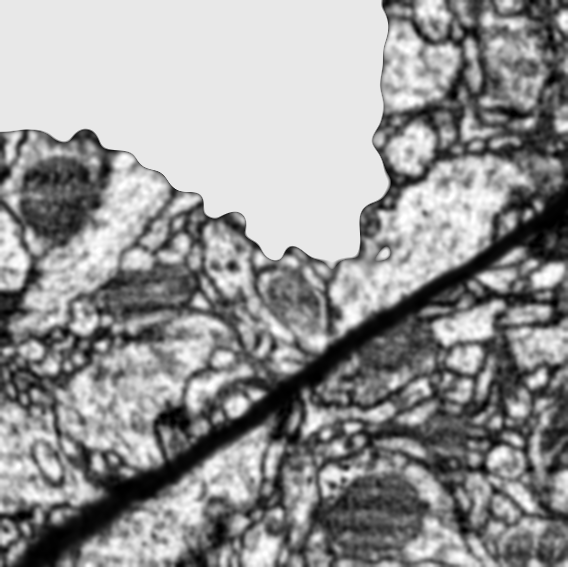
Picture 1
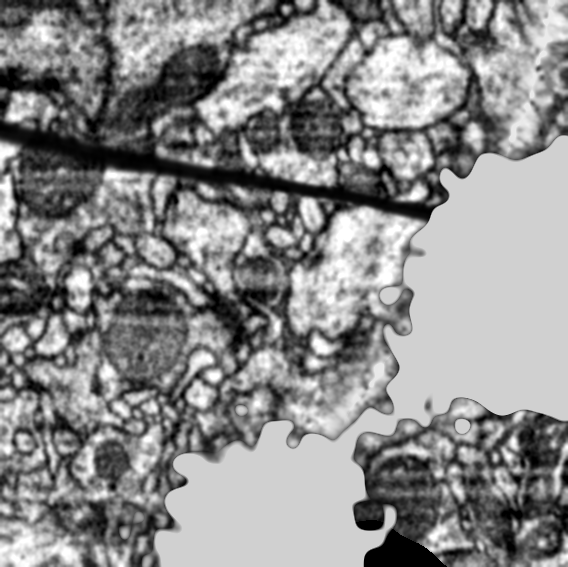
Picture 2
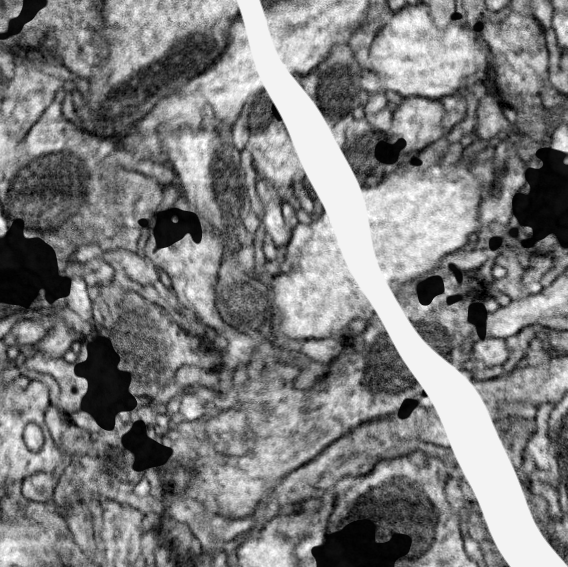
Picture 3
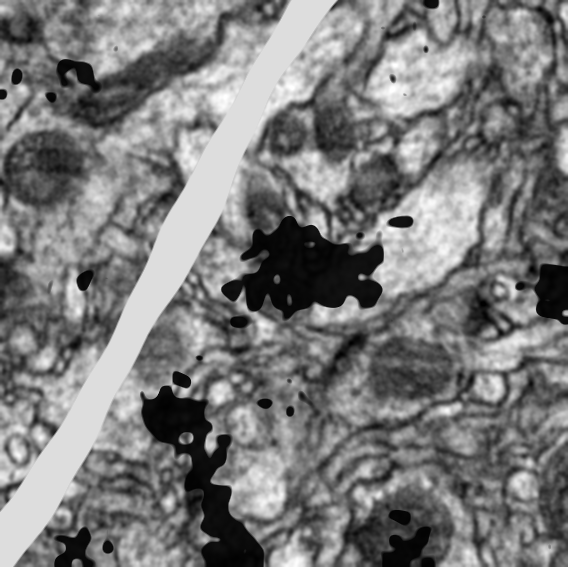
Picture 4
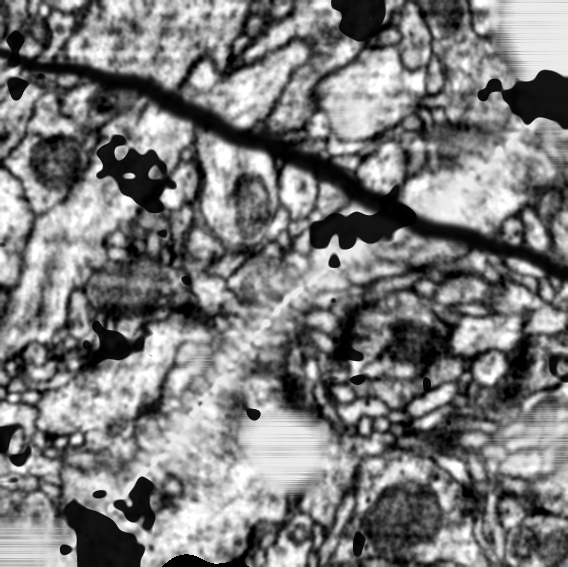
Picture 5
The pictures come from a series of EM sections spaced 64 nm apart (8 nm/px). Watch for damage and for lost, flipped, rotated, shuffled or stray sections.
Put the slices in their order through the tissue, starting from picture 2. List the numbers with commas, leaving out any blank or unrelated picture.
2, 3, 4, 1, 5

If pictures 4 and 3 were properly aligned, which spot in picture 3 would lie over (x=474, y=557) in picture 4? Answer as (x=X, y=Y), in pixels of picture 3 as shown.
(x=460, y=549)

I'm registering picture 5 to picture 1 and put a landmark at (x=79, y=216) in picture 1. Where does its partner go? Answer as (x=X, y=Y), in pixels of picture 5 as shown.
(x=78, y=182)

